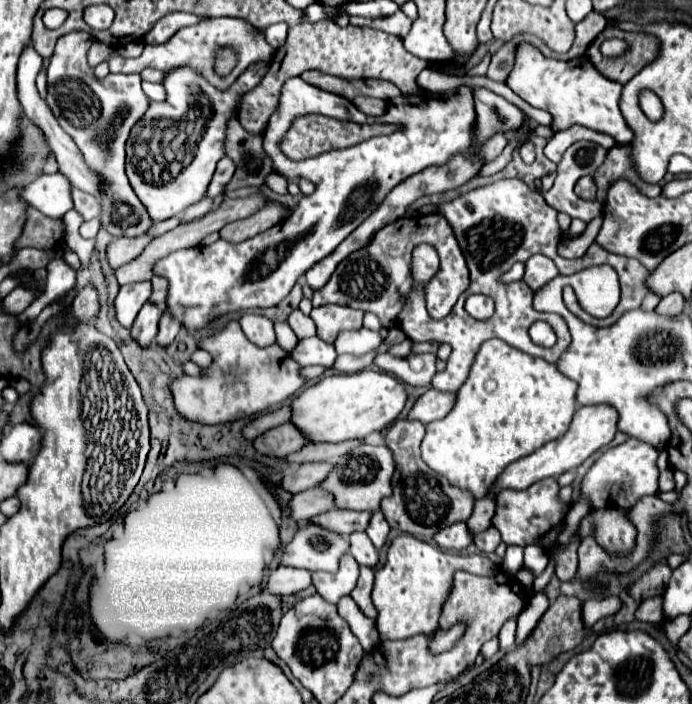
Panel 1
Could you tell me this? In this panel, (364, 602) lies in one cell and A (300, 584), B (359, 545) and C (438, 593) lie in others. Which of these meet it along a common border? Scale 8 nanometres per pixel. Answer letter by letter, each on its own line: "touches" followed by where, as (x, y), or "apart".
A: apart
B: touches (366, 566)
C: touches (371, 597)

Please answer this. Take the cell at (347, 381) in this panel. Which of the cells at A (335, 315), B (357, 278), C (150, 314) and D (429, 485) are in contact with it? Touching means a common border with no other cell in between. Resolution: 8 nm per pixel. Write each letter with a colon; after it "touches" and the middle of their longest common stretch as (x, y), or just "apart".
A: apart
B: apart
C: apart
D: touches (390, 424)

